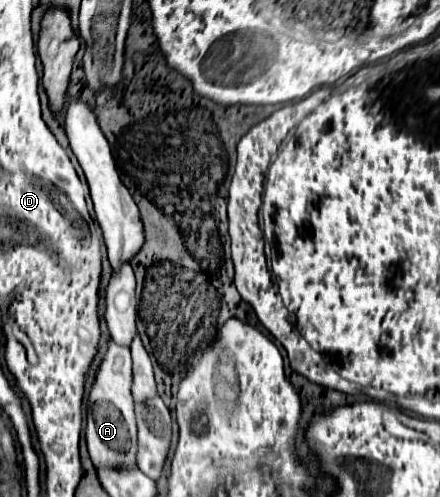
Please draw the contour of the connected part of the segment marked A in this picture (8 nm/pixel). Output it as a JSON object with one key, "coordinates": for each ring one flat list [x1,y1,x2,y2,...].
{"coordinates":[[111,340,89,394,89,414,85,428,87,448,97,470,129,470,137,466,137,422,131,384,131,354]]}

